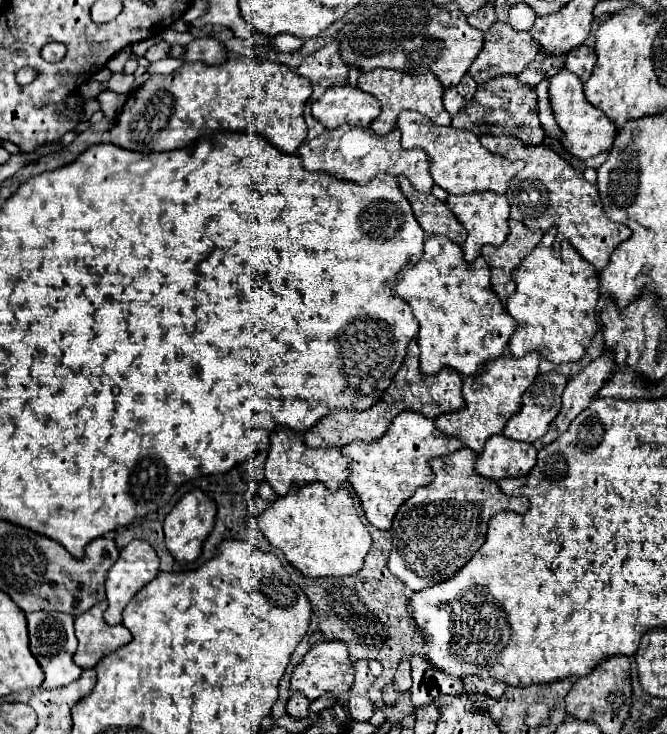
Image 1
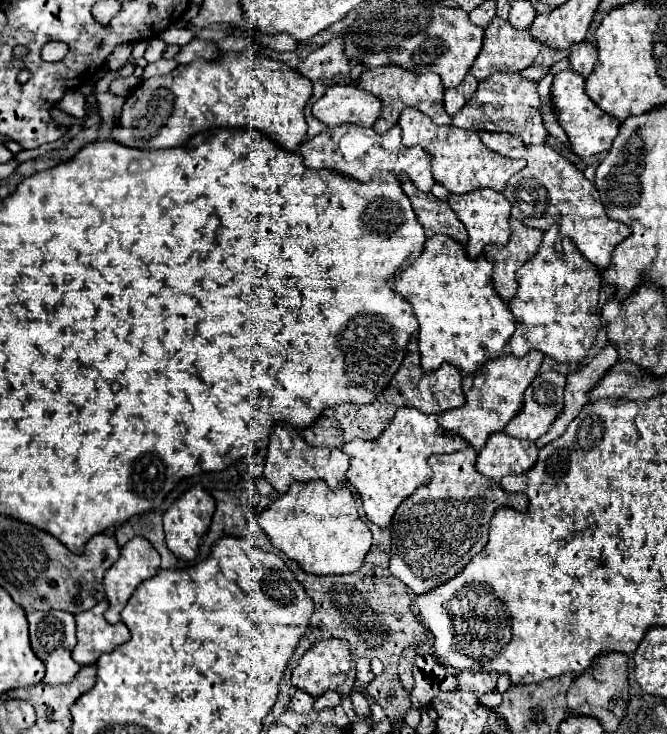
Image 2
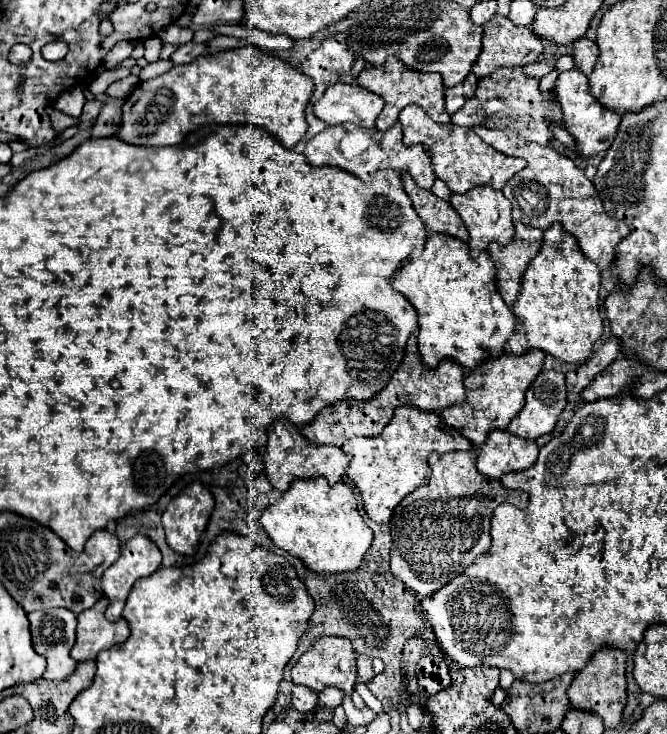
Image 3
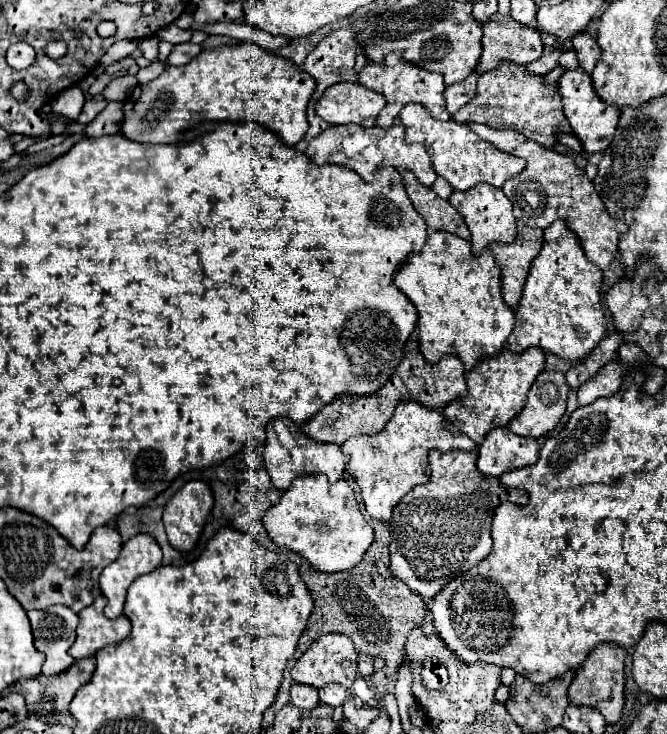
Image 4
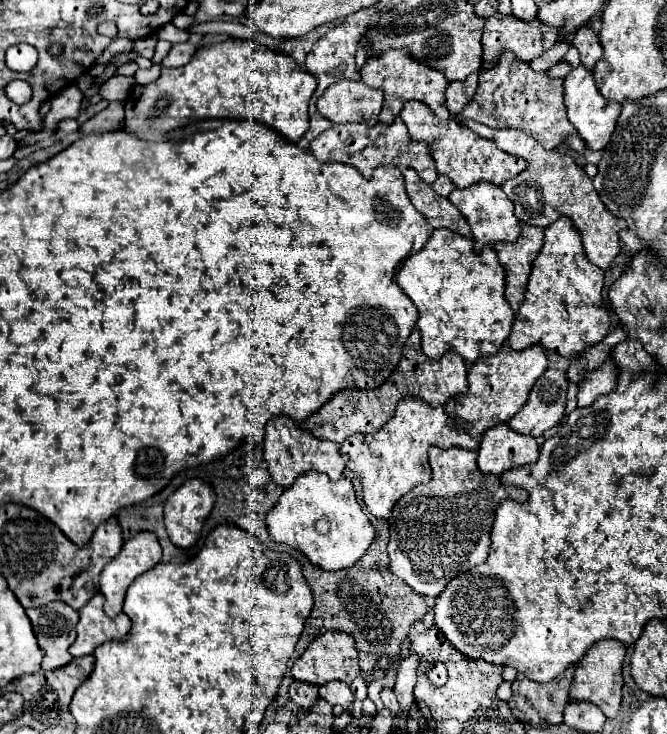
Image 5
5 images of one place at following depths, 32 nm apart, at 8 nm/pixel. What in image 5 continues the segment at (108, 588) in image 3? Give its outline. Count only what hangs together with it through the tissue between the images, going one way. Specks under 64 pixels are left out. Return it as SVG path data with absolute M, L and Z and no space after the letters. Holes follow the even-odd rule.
M136 534L124 542L120 554L104 566L100 574L100 590L106 596L104 612L116 618L122 612L124 596L132 580L148 570L152 570L162 558L162 548L154 534Z

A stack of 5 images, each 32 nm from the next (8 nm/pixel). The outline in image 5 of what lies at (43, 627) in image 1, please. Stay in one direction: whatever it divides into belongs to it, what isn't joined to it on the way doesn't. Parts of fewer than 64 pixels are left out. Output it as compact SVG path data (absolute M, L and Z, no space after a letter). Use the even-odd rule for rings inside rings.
M50 602L44 608L26 610L26 614L32 622L38 646L46 656L42 660L42 668L58 670L66 666L72 660L68 648L76 640L74 628L78 624L78 612L60 602Z

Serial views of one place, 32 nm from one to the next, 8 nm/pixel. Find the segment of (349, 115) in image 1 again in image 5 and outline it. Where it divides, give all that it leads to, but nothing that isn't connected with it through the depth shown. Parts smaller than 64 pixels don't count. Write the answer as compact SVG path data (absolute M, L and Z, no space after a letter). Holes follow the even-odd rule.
M336 82L316 102L318 112L334 124L360 122L374 126L384 104L382 90L368 88L364 82Z

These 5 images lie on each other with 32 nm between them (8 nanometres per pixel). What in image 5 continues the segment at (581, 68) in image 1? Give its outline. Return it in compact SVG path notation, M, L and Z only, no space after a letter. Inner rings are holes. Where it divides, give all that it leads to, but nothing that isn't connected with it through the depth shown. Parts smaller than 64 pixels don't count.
M586 26L584 30L578 30L574 34L572 46L578 48L578 52L580 52L580 64L584 68L588 68L588 70L592 70L594 64L602 56L602 46L598 44L598 34L590 26Z

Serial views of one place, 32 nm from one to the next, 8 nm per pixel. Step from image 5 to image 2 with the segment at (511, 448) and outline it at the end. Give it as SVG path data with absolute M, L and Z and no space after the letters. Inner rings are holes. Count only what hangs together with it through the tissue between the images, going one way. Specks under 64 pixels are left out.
M498 432L492 434L486 446L480 450L476 470L496 482L508 474L524 474L538 460L538 448L534 442L520 442Z

